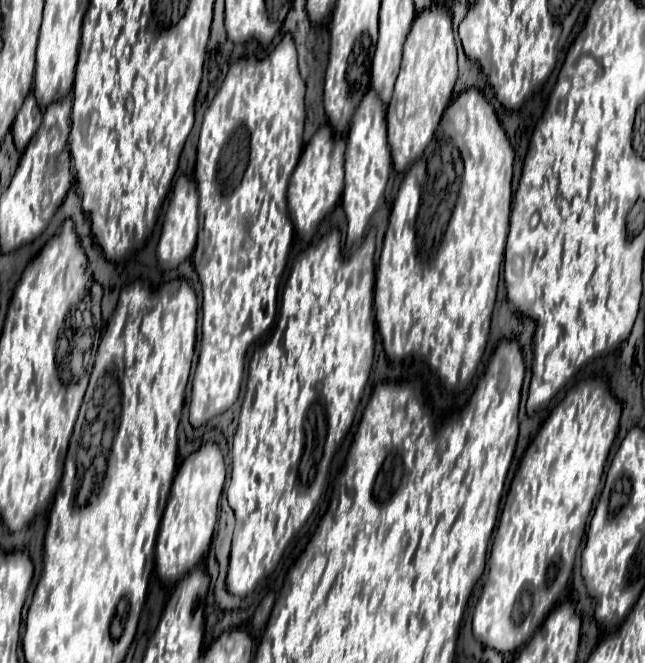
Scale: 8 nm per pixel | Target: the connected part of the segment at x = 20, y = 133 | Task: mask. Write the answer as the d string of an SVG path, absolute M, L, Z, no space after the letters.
M29 94L23 108L19 110L19 114L13 122L13 128L11 128L11 134L15 138L15 146L19 152L25 150L25 144L29 144L29 140L33 138L33 134L41 126L41 116L43 116L43 112L41 112L35 96Z

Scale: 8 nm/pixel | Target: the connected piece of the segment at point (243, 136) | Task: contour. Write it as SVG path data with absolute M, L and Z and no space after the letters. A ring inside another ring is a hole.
M287 34L283 36L283 40L275 46L275 50L263 58L241 58L239 62L235 62L229 68L229 74L223 82L223 86L219 88L215 100L209 104L207 112L205 112L205 120L201 126L201 138L199 138L199 146L197 146L197 166L195 166L195 182L197 182L197 192L199 192L199 238L197 238L197 248L193 252L193 264L195 270L199 274L201 286L203 286L203 340L201 340L201 352L199 352L199 362L197 362L197 372L193 378L193 400L191 400L191 414L189 414L189 422L193 428L199 428L201 424L209 422L211 418L223 414L225 410L229 410L235 400L239 398L241 392L241 380L243 380L243 372L245 372L245 354L247 348L251 346L251 342L255 340L255 334L251 332L251 314L267 314L267 328L273 324L275 320L275 312L277 312L277 288L279 288L279 280L281 274L285 270L287 264L287 256L289 256L289 246L293 240L293 222L287 214L287 182L289 176L293 174L301 150L303 150L303 124L305 124L305 104L303 104L303 96L305 96L305 82L299 74L297 68L297 50L295 50L295 42L293 38ZM245 204L249 204L249 212L245 212Z

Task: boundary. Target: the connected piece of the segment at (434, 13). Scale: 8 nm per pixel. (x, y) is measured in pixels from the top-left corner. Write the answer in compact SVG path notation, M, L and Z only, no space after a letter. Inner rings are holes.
M433 6L431 10L425 10L417 16L411 34L405 42L405 58L395 84L395 98L387 114L389 146L393 152L393 166L399 174L403 174L433 140L443 110L451 100L455 80L457 80L457 48L453 40L451 14L447 8Z

